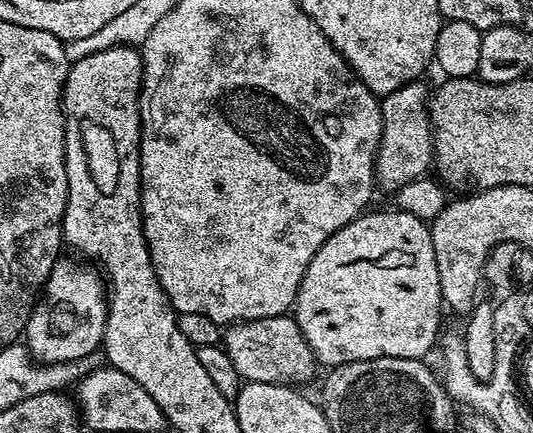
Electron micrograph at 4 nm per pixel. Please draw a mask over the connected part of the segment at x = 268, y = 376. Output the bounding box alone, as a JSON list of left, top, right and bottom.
[221,315,317,387]

